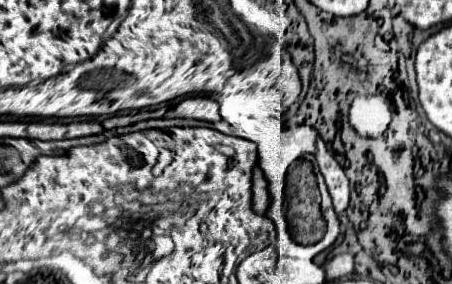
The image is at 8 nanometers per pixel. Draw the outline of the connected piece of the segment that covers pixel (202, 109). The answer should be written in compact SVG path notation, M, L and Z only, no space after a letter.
M206 95L202 97L184 97L176 107L170 107L166 111L166 117L190 117L190 119L200 119L200 121L218 121L218 103Z

